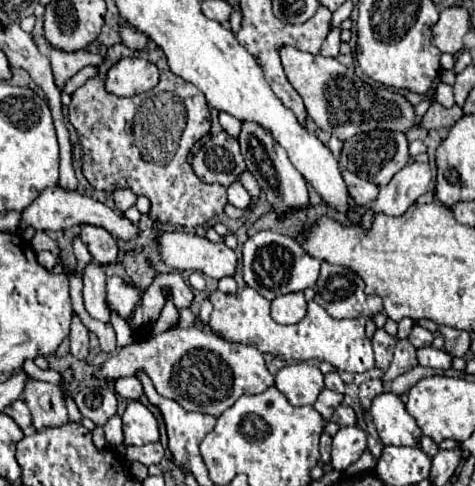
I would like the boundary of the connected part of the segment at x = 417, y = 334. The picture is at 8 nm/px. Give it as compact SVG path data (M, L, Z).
M418 324L412 328L412 344L414 344L416 348L430 346L432 340L434 340L434 336L432 336L426 328L422 328L422 326L418 326Z

